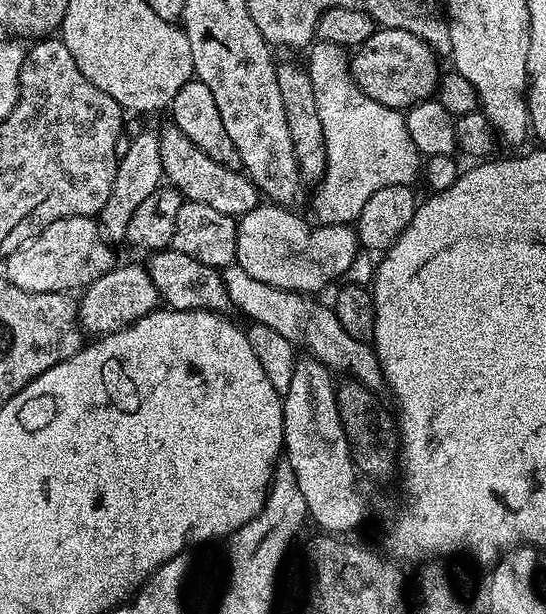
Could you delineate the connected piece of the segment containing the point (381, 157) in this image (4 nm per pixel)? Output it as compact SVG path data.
M316 40L310 46L305 68L311 74L313 83L313 95L317 99L317 115L321 115L321 127L325 137L325 151L327 152L327 169L323 172L323 180L318 182L315 193L315 213L322 224L344 225L352 224L365 203L375 191L390 185L412 184L414 177L418 178L421 173L421 154L409 139L409 127L407 118L398 109L390 109L377 99L369 99L357 87L357 83L351 77L349 68L349 53L341 45L333 42Z

